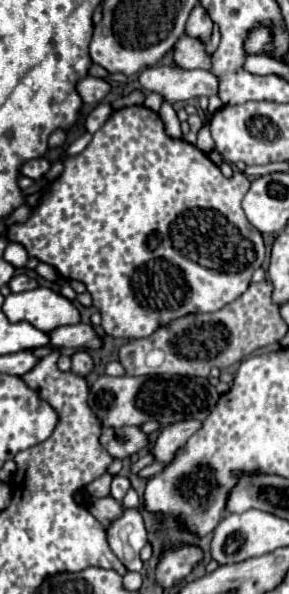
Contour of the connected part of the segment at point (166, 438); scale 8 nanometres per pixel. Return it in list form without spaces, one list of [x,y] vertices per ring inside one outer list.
[[[188,419],[188,421],[180,421],[174,425],[168,425],[164,429],[158,431],[158,437],[154,441],[154,445],[150,447],[150,453],[154,455],[154,459],[158,463],[168,463],[172,461],[174,453],[188,441],[188,437],[200,429],[200,421]]]

